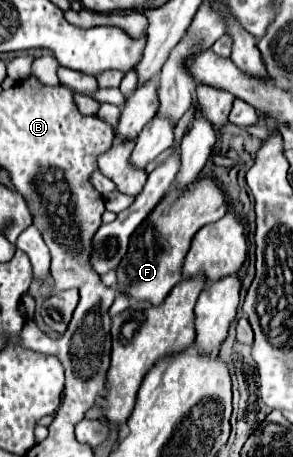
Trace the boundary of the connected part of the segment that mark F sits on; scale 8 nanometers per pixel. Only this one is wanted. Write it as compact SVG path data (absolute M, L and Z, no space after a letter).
M210 177L198 179L188 191L174 187L150 213L150 217L136 229L130 239L128 253L116 267L116 291L136 301L148 301L160 305L176 283L180 283L180 269L190 249L192 237L208 223L222 219L228 211L226 197L218 183Z

